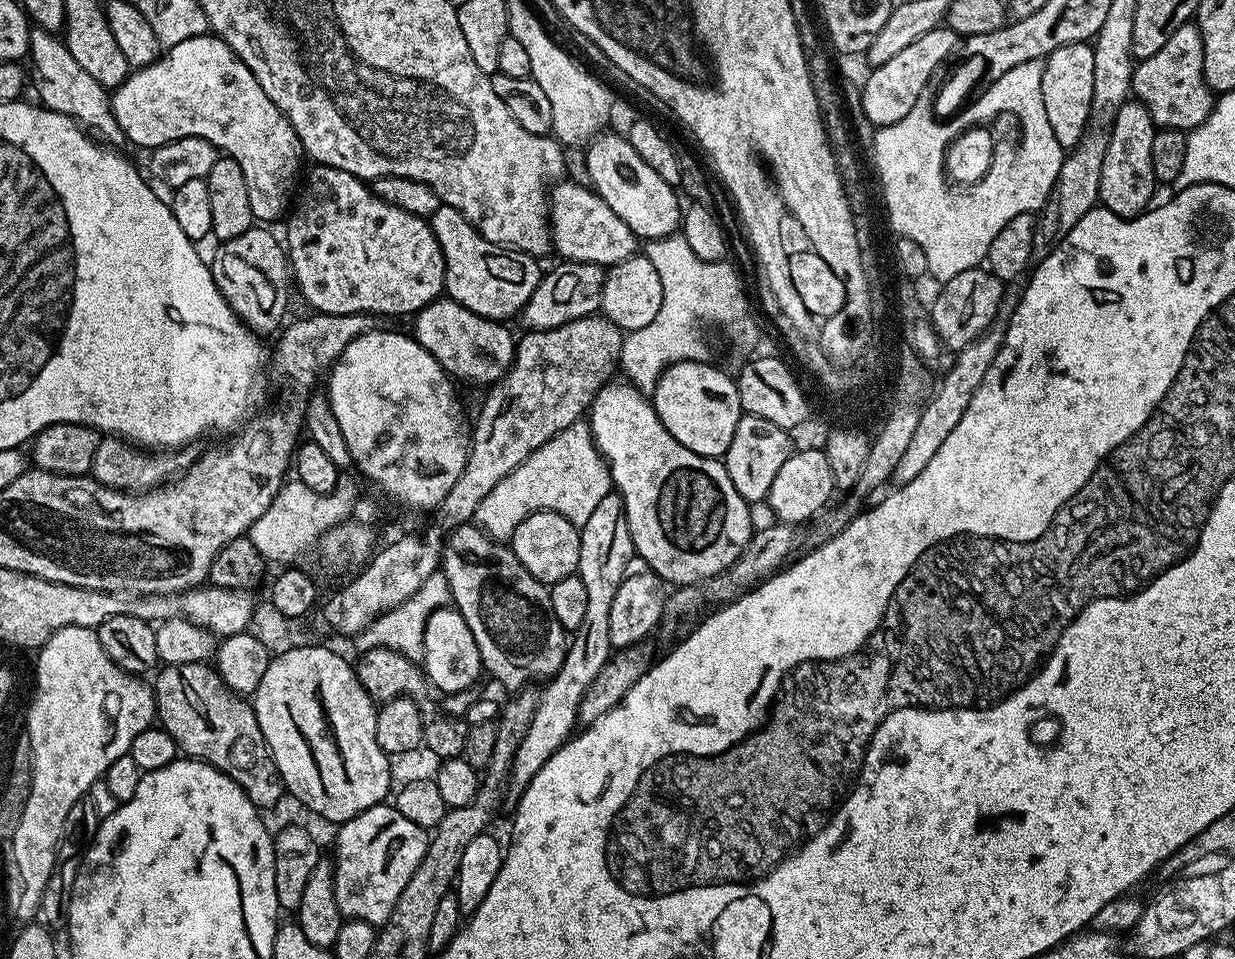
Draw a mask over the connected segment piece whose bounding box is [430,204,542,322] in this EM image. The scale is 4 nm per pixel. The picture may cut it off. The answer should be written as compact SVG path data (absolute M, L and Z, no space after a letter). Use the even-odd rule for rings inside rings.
M441 204L430 223L444 259L444 292L466 306L466 310L474 310L474 314L482 314L491 320L508 322L511 316L512 319L519 317L540 281L541 261L528 252L504 248L482 238L463 214L449 204Z

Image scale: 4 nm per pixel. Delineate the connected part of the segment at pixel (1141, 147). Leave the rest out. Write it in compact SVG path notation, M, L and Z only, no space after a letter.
M1130 98L1124 103L1122 110L1118 110L1118 114L1114 118L1110 142L1106 146L1106 158L1102 158L1099 199L1099 203L1103 207L1109 208L1114 214L1131 218L1147 212L1153 203L1152 195L1155 194L1156 188L1158 189L1158 181L1154 174L1154 162L1150 159L1150 153L1154 147L1154 134L1157 130L1158 125L1152 120L1150 110L1139 100Z

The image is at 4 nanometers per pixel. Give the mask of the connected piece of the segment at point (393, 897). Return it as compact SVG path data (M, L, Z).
M391 803L375 804L370 810L362 810L354 818L339 825L336 836L336 856L334 855L334 898L338 902L338 910L344 920L361 920L382 926L390 918L394 910L394 902L398 902L398 894L406 890L406 882L418 870L418 862L428 849L429 833L423 828L414 826L410 818L402 818Z

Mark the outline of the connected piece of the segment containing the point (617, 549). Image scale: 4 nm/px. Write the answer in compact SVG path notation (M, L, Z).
M615 490L608 492L606 498L602 498L602 502L598 502L594 514L590 514L590 518L586 518L586 522L579 525L579 531L581 556L578 574L586 585L586 618L582 622L582 626L577 628L571 637L568 653L564 655L562 666L557 670L555 676L543 685L544 690L542 689L539 693L537 708L534 710L529 728L525 730L525 736L514 754L512 771L508 773L506 785L507 799L512 799L512 802L519 801L520 795L530 786L530 782L536 777L538 770L542 770L544 763L554 755L555 752L552 751L552 748L557 751L572 739L580 718L582 698L588 687L594 682L594 678L598 678L602 666L606 666L606 662L611 660L614 655L614 649L610 642L610 605L614 603L614 594L618 594L618 586L622 586L625 576L629 575L628 563L634 560L636 550L634 542L630 538L630 526L620 493Z

